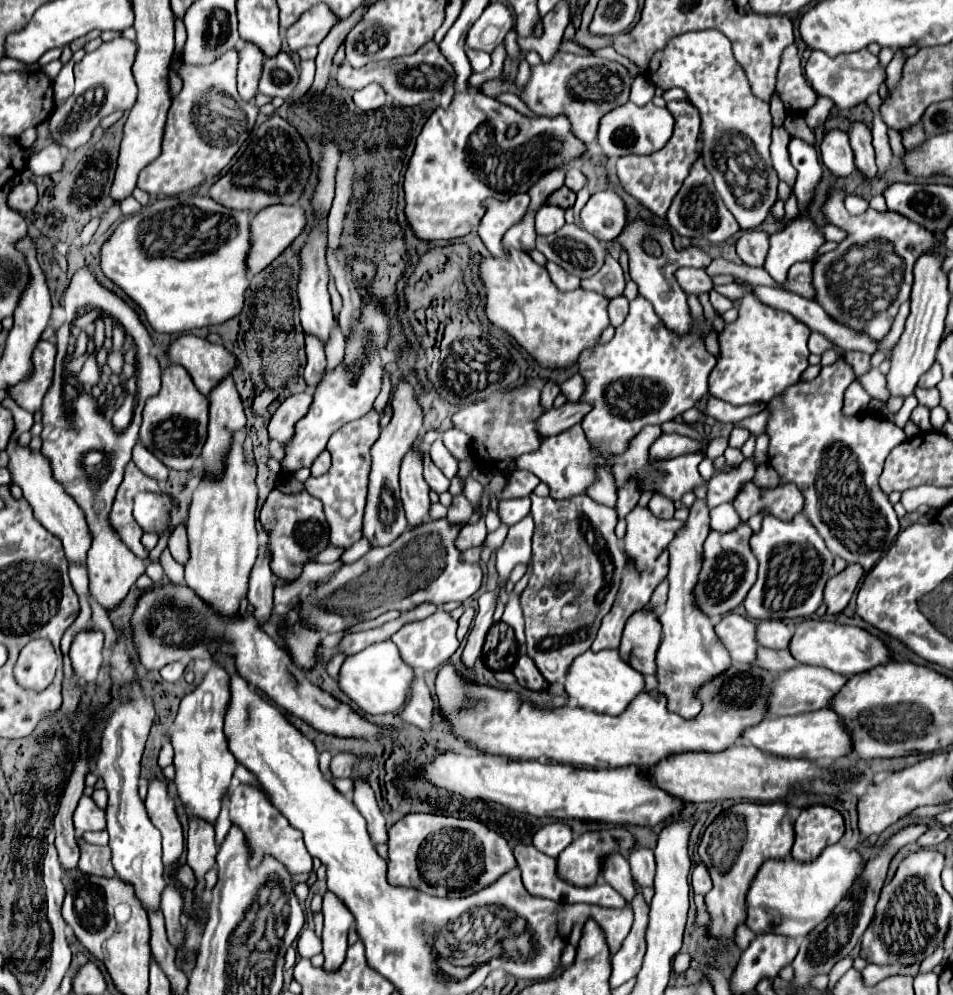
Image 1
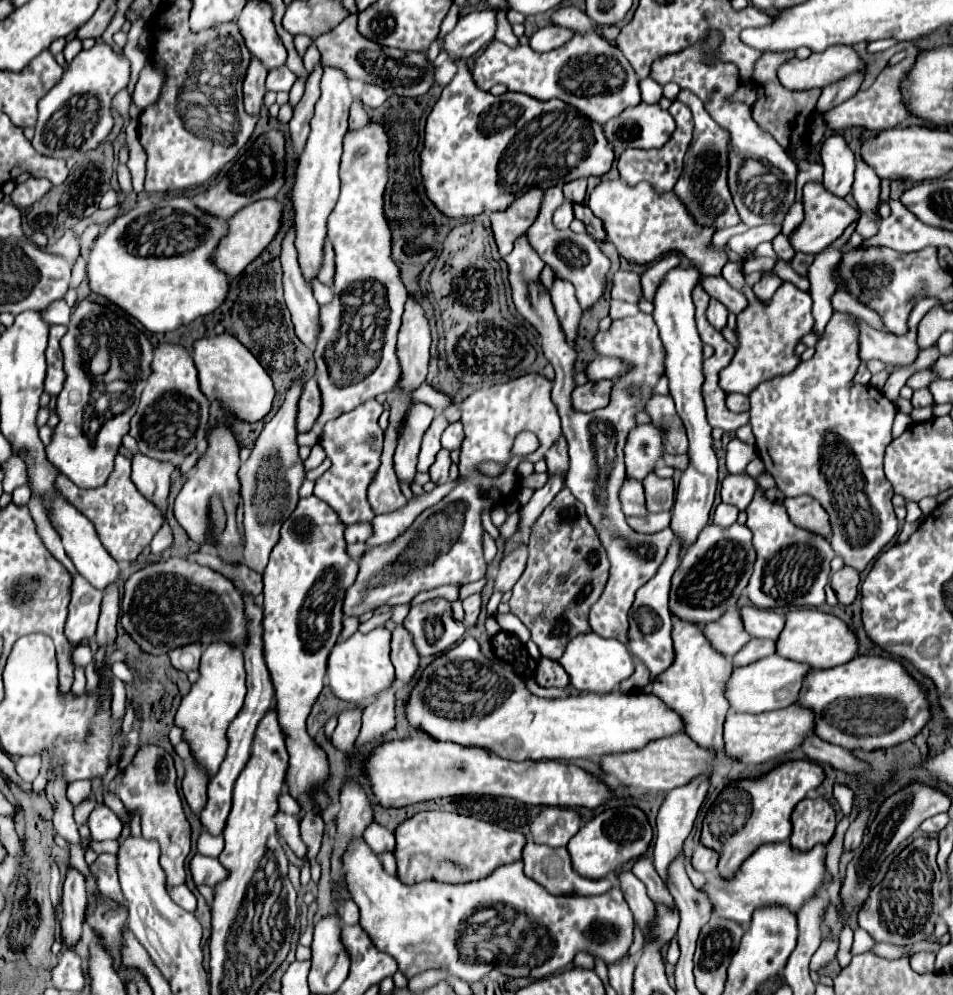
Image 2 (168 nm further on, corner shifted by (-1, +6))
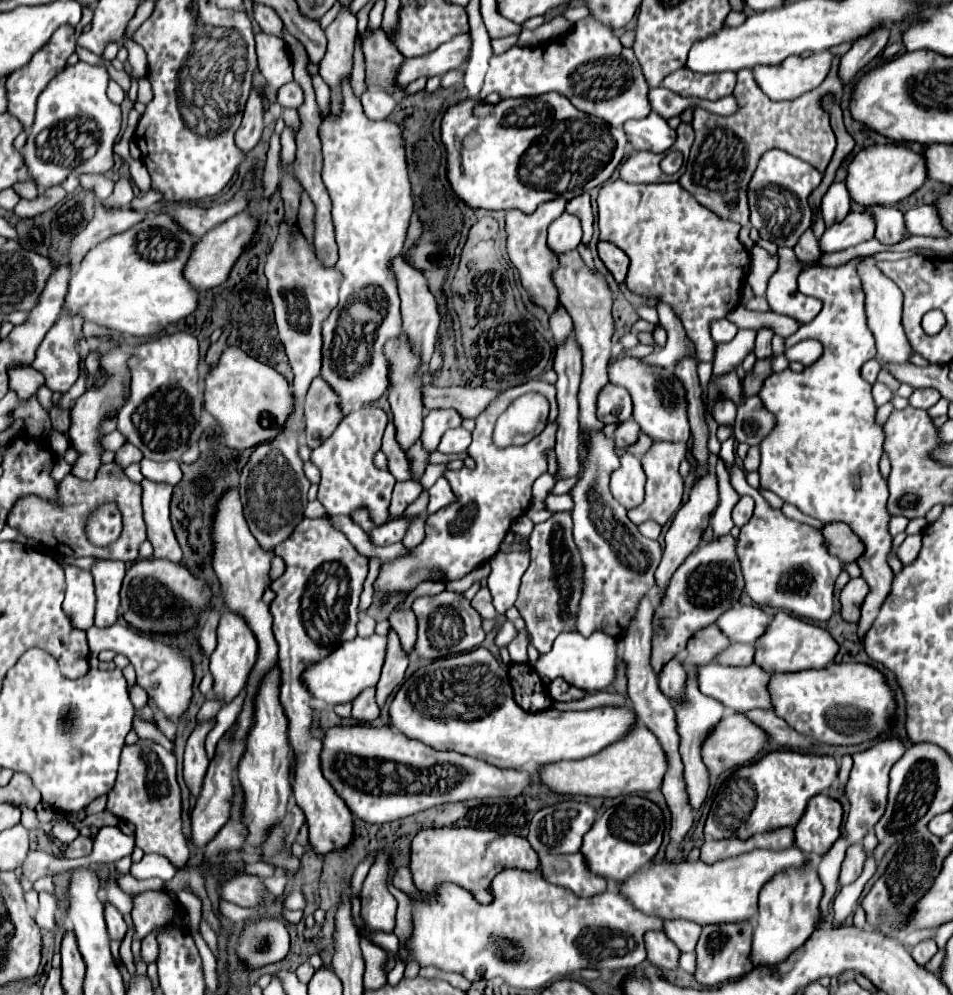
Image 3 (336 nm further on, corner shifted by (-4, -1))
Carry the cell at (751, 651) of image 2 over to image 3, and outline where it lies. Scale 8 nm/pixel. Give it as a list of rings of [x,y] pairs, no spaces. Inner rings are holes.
[[[730,643],[724,651],[714,657],[716,663],[720,665],[752,665],[754,663],[754,647],[744,645],[744,643]]]

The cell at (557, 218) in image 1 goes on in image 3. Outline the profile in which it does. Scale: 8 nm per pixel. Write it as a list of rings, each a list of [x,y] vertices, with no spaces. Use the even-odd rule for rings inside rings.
[[[562,213],[548,227],[548,247],[556,253],[574,251],[580,245],[580,239],[582,239],[580,219],[570,215],[570,213]]]

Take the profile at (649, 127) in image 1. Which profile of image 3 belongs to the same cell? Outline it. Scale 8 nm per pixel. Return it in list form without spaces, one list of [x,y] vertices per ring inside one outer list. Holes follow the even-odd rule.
[[[650,113],[644,119],[638,121],[626,121],[624,131],[628,133],[630,145],[636,151],[652,151],[652,153],[664,153],[668,151],[676,141],[676,131],[668,127],[666,119],[658,117],[656,113]]]

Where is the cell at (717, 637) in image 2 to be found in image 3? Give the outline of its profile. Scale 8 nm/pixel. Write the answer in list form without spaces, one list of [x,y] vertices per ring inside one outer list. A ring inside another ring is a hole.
[[[708,625],[700,631],[696,631],[688,643],[686,643],[686,657],[682,659],[682,665],[688,672],[692,667],[712,663],[714,657],[726,647],[726,637],[722,637],[722,631],[716,625]]]

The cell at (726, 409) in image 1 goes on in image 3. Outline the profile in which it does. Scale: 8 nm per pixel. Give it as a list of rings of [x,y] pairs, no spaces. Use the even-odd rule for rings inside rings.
[[[752,395],[738,407],[734,437],[738,443],[760,445],[762,437],[768,437],[776,427],[776,417],[764,407],[758,395]]]

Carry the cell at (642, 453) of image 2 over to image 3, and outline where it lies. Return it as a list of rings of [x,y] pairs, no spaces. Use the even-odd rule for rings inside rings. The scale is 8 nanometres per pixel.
[[[622,421],[622,423],[618,423],[616,431],[614,431],[616,447],[630,445],[632,441],[638,439],[638,433],[640,433],[640,425],[636,421]]]

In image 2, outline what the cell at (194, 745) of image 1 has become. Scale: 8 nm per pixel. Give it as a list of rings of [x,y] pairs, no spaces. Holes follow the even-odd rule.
[[[207,646],[201,664],[199,664],[199,680],[191,686],[189,694],[177,708],[175,726],[183,730],[183,742],[189,744],[191,756],[205,770],[209,778],[213,778],[225,760],[227,754],[227,730],[229,724],[237,718],[243,708],[245,698],[245,668],[243,668],[243,652],[231,646]]]

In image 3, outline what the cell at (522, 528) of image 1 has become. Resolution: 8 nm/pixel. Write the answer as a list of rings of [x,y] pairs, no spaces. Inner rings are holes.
[[[574,335],[558,347],[554,357],[554,371],[558,373],[556,389],[558,389],[558,417],[556,417],[556,455],[558,455],[558,475],[562,479],[566,477],[578,477],[578,387],[582,377],[582,353],[574,341]]]

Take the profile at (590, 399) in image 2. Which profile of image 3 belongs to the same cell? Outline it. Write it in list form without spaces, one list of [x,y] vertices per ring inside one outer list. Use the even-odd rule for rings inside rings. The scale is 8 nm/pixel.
[[[606,385],[598,397],[598,419],[602,423],[618,423],[632,417],[632,399],[624,387]]]

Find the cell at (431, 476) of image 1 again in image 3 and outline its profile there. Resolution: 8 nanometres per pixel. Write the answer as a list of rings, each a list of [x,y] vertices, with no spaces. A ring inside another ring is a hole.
[[[432,409],[424,417],[424,431],[422,431],[422,441],[426,449],[436,451],[438,441],[442,439],[442,433],[452,427],[462,425],[462,415],[456,409]]]

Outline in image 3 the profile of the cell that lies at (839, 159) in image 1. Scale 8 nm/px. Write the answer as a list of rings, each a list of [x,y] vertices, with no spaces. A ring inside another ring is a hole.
[[[832,183],[822,197],[822,219],[826,227],[840,223],[850,211],[850,197],[844,183]]]

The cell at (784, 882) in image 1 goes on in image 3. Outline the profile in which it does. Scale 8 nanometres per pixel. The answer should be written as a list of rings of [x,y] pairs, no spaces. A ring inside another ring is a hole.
[[[796,847],[784,851],[754,849],[750,853],[740,853],[736,857],[722,859],[712,865],[700,859],[684,859],[678,863],[660,861],[628,877],[618,887],[618,891],[634,905],[634,909],[660,919],[686,919],[702,927],[710,923],[748,921],[756,915],[758,891],[762,889],[762,885],[766,885],[766,881],[770,881],[782,869],[798,867],[804,863],[804,853]]]

